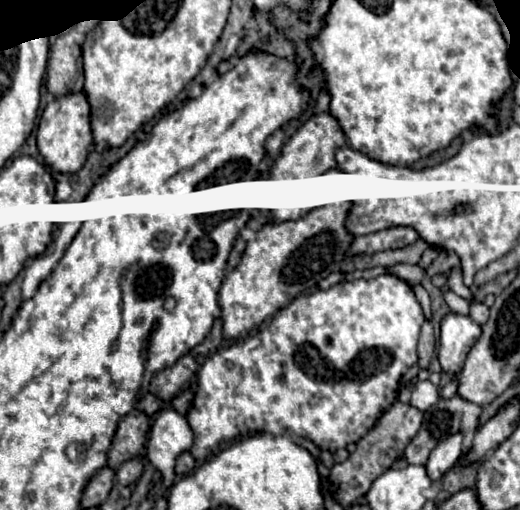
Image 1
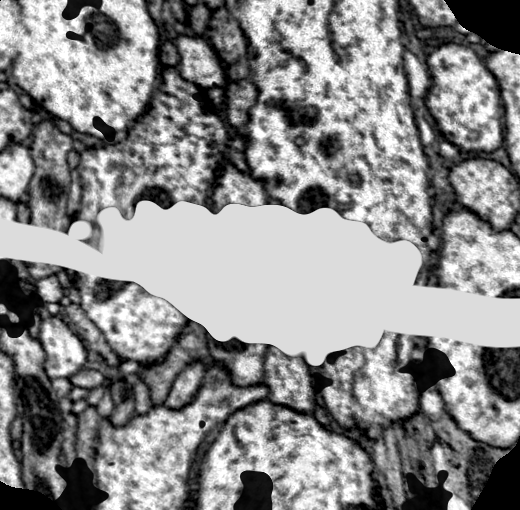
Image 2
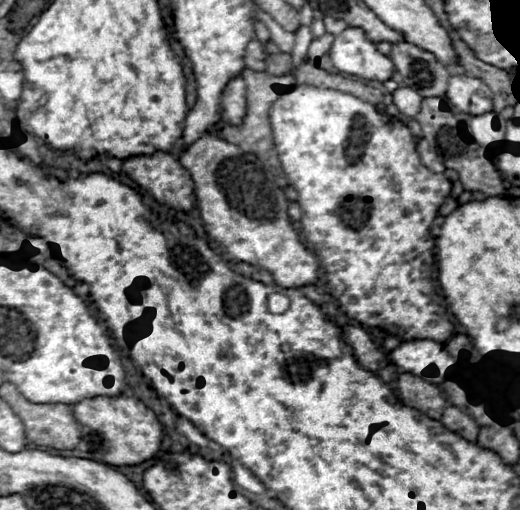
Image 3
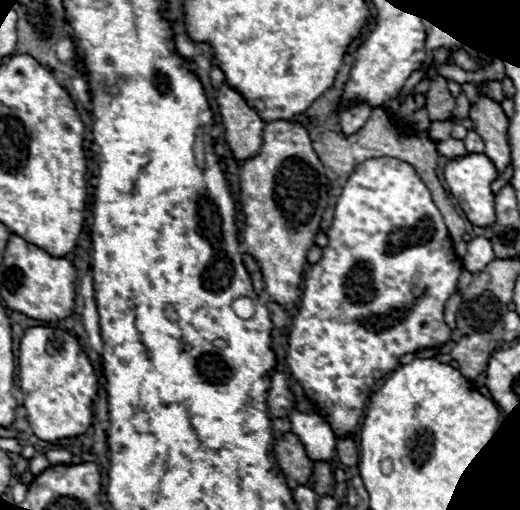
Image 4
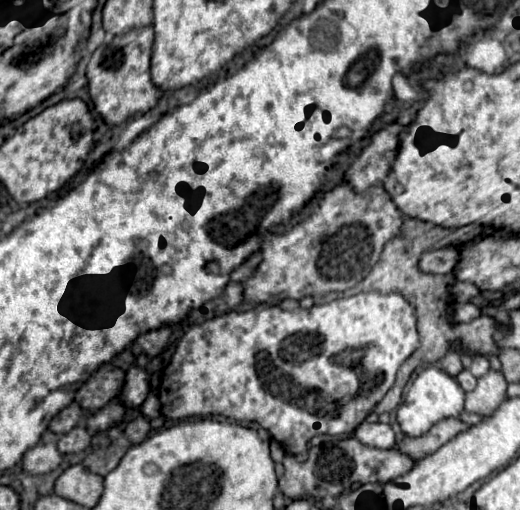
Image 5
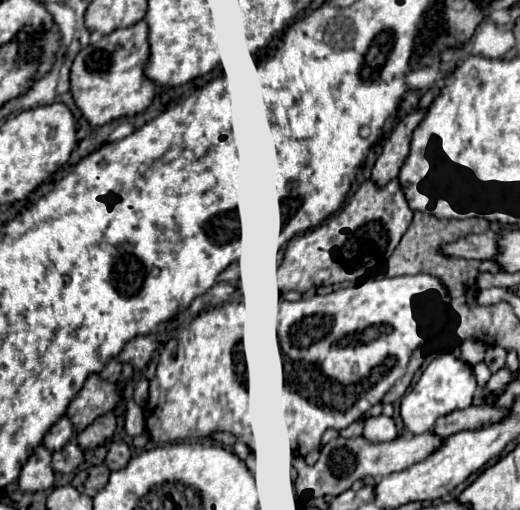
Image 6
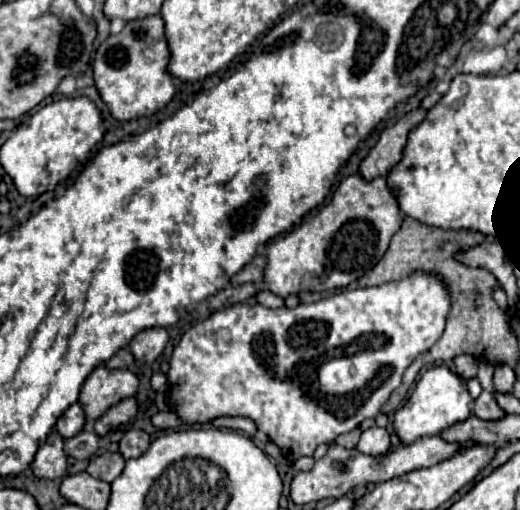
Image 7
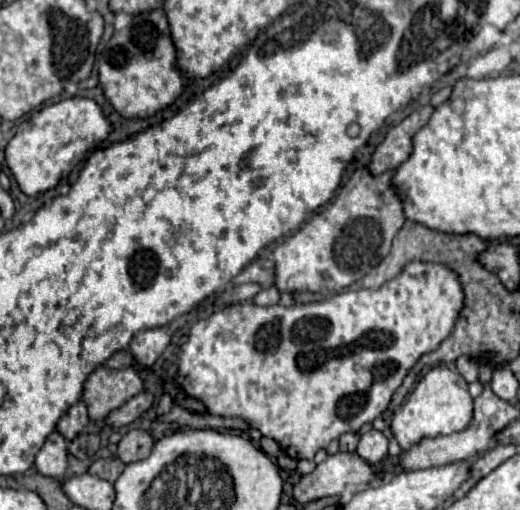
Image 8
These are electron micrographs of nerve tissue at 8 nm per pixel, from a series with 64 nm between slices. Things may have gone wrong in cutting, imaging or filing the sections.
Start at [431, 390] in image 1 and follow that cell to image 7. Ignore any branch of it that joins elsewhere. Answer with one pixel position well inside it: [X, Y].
[376, 442]

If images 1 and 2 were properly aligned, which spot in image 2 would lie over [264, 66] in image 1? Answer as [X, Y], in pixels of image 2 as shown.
[385, 396]

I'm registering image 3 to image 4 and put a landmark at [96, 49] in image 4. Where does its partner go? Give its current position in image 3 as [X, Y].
[7, 211]

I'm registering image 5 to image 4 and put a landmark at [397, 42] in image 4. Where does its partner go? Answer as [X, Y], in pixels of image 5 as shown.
[510, 261]

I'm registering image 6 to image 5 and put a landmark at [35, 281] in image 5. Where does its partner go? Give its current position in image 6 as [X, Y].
[23, 284]

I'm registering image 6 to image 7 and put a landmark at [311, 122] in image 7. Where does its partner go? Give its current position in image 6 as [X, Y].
[333, 124]

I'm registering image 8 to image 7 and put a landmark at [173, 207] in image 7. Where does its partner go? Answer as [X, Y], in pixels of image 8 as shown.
[173, 207]

